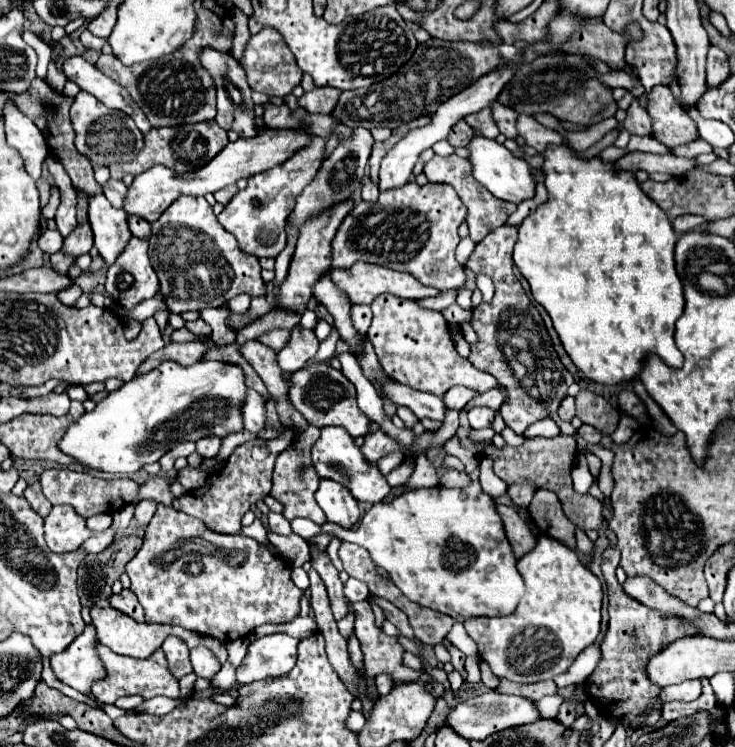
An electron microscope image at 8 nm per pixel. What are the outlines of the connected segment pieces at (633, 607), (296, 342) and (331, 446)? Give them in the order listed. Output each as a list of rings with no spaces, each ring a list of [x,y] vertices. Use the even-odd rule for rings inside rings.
[[[607,549],[603,553],[601,571],[603,571],[603,577],[607,583],[607,595],[609,595],[609,631],[605,633],[605,637],[601,641],[603,657],[597,665],[597,669],[591,673],[591,681],[597,687],[593,702],[599,701],[595,703],[600,712],[605,717],[609,715],[613,719],[619,719],[623,715],[629,715],[633,719],[649,705],[655,705],[657,721],[659,721],[659,717],[661,717],[659,705],[657,705],[659,687],[651,685],[651,681],[647,679],[647,673],[645,673],[647,657],[661,651],[663,645],[669,645],[673,639],[679,639],[683,635],[695,635],[695,631],[693,631],[691,623],[683,623],[681,619],[673,619],[673,617],[655,613],[655,611],[647,609],[645,605],[641,605],[639,601],[635,601],[633,597],[629,597],[617,583],[617,577],[615,577],[617,565],[619,565],[619,553],[613,549]],[[621,615],[627,615],[627,621],[621,619]]]
[[[297,325],[291,329],[291,339],[287,341],[287,347],[283,347],[283,351],[277,353],[277,361],[285,371],[293,373],[301,369],[311,357],[315,357],[317,349],[319,349],[317,335],[313,335],[311,329]]]
[[[321,427],[321,435],[311,447],[311,461],[313,461],[313,467],[319,477],[327,477],[327,479],[333,479],[333,481],[345,485],[351,491],[351,495],[359,501],[377,503],[377,501],[383,501],[391,491],[385,477],[379,473],[377,467],[371,467],[363,459],[359,447],[353,443],[351,435],[347,435],[347,431],[343,431],[343,427]]]

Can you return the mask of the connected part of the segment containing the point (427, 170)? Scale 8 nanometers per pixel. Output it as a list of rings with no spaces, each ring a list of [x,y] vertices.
[[[455,153],[449,155],[449,157],[435,155],[431,161],[425,163],[423,173],[427,175],[427,179],[429,179],[431,183],[447,183],[447,185],[451,185],[451,187],[457,191],[457,195],[461,197],[463,205],[467,207],[467,219],[465,219],[465,221],[467,221],[467,225],[469,225],[469,237],[471,237],[475,243],[479,243],[479,241],[481,241],[487,233],[491,233],[495,227],[501,227],[501,225],[505,223],[505,219],[517,209],[517,205],[497,199],[497,197],[491,195],[483,185],[479,185],[479,183],[473,179],[473,175],[471,175],[471,165],[469,165],[469,161],[463,159],[463,157],[457,157]]]

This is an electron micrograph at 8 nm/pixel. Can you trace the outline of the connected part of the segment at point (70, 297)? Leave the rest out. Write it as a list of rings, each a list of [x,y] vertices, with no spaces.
[[[71,285],[67,291],[61,291],[57,297],[59,297],[59,301],[65,303],[65,305],[75,305],[75,301],[77,301],[81,295],[83,295],[81,287],[79,287],[79,285]]]

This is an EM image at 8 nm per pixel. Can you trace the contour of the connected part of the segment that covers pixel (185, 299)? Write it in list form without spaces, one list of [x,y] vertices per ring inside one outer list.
[[[179,197],[165,209],[159,221],[153,223],[149,259],[159,277],[159,293],[169,313],[221,307],[239,293],[265,295],[257,257],[241,251],[235,235],[219,225],[205,197]]]

